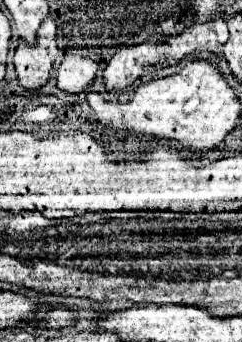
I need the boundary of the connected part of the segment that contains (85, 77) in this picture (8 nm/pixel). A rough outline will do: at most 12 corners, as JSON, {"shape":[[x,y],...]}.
{"shape":[[65,55],[57,69],[57,87],[65,93],[87,91],[97,63]]}

